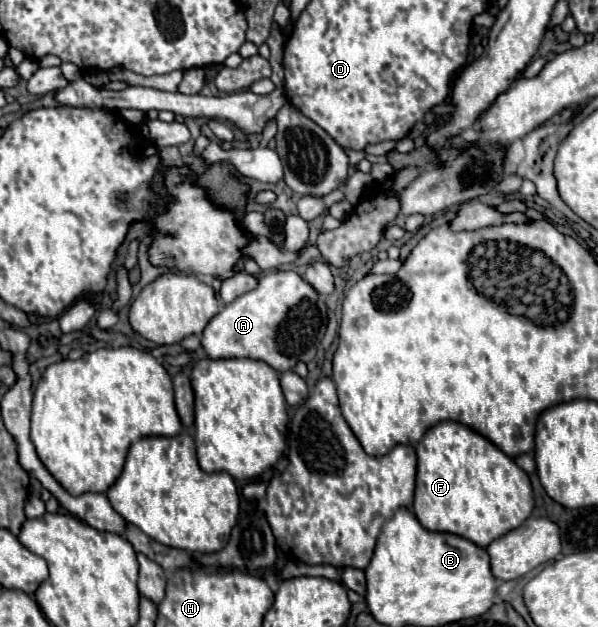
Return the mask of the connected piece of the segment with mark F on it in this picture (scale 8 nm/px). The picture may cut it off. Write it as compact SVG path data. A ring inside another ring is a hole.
M457 421L431 427L417 443L417 489L413 511L429 531L461 535L479 547L521 525L533 511L527 473L497 445Z

